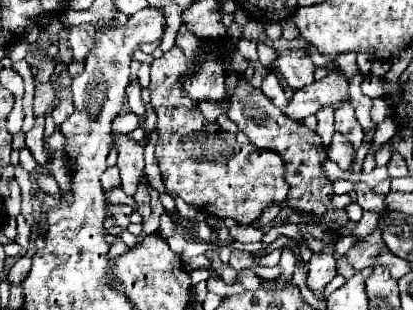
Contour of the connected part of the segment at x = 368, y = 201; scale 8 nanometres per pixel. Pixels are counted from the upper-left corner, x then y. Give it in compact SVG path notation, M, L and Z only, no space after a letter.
M355 182L355 202L363 208L363 210L373 210L379 216L387 210L383 204L383 196L375 196L371 192L371 188L367 188L363 182Z

